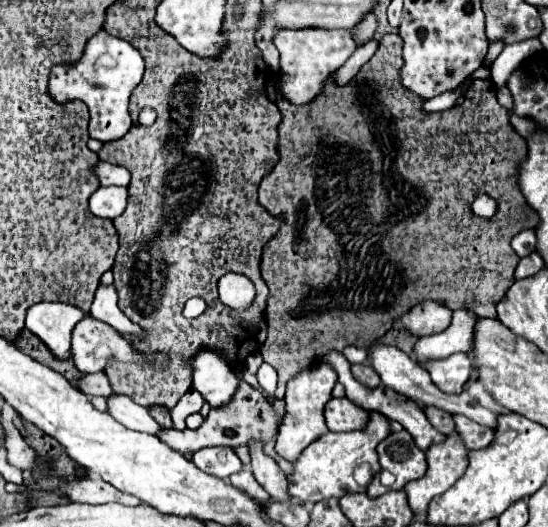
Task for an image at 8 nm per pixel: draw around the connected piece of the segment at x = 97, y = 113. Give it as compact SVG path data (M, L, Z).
M99 30L89 38L83 56L75 64L57 64L49 72L47 90L55 102L81 100L89 108L89 136L102 143L123 138L129 132L129 96L143 78L143 58L125 40Z

